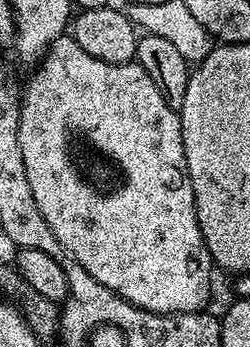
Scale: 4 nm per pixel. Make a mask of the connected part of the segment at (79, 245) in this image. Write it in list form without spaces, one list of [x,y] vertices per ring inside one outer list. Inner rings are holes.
[[[62,35],[49,44],[49,50],[41,58],[39,64],[26,83],[19,97],[21,117],[17,120],[17,138],[19,151],[23,151],[23,167],[27,167],[27,183],[31,183],[31,195],[35,195],[35,207],[47,219],[47,227],[59,239],[66,253],[73,257],[103,287],[115,291],[123,299],[127,299],[140,309],[152,313],[200,313],[209,301],[209,272],[214,272],[213,257],[207,251],[207,243],[203,239],[203,231],[197,222],[195,207],[195,191],[191,187],[191,179],[187,172],[187,155],[183,151],[183,135],[178,110],[172,109],[159,95],[159,87],[155,87],[151,75],[143,71],[136,60],[127,63],[103,63],[103,59],[95,59],[95,55],[87,55],[79,43],[75,43],[72,35]]]

